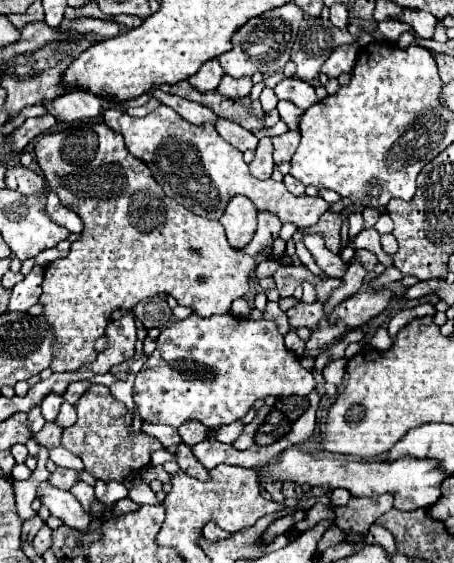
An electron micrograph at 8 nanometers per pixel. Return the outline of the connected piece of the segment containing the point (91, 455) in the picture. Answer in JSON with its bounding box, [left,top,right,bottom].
[62,384,162,482]

